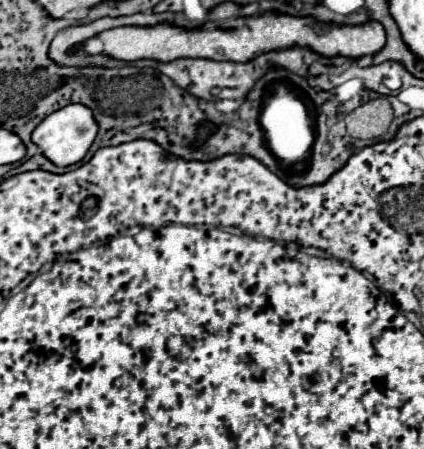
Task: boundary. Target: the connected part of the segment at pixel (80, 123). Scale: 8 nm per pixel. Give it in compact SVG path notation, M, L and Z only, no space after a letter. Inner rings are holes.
M67 105L55 113L51 113L49 117L45 117L33 131L31 135L31 141L43 151L43 155L59 165L59 167L69 167L69 165L75 165L79 163L85 153L89 151L93 139L97 135L97 123L93 119L93 113L91 109L87 109L85 105Z

